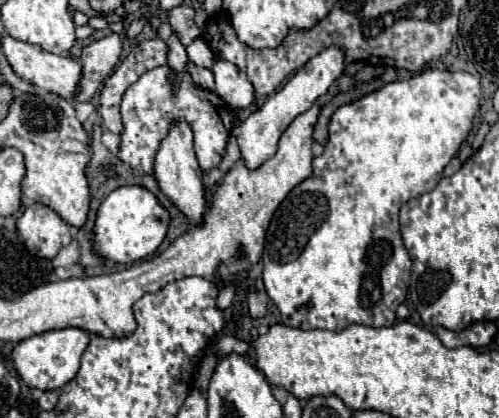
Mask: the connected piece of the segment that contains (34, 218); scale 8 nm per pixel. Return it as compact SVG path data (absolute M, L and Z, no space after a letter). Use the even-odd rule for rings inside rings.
M42 203L26 207L16 219L16 229L26 249L44 259L56 257L56 253L72 241L70 225Z

